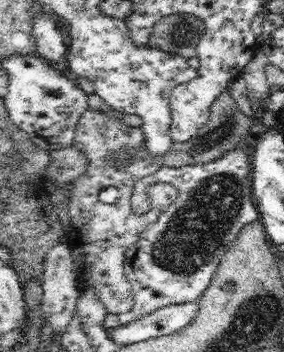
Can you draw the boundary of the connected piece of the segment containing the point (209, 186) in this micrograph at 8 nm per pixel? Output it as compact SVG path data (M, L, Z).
M251 140L246 141L246 146L237 146L215 162L180 167L162 164L159 170L137 182L131 200L137 214L149 213L151 200L147 188L153 183L168 182L179 196L125 254L125 276L131 285L133 308L116 314L121 325L129 325L168 304L198 301L241 230L260 218L252 197L251 146Z

